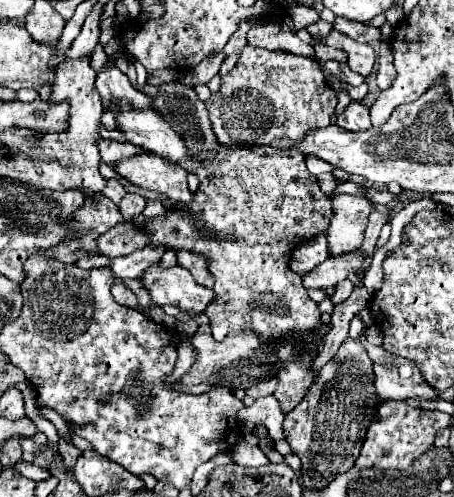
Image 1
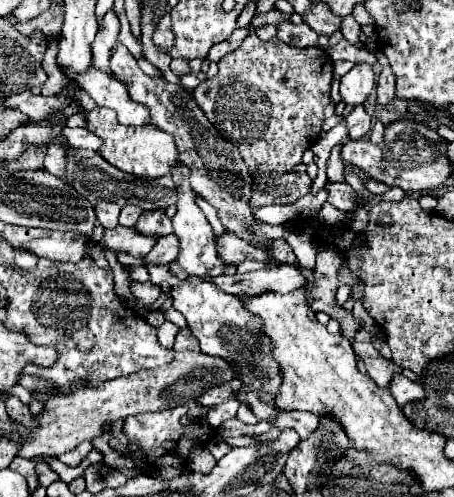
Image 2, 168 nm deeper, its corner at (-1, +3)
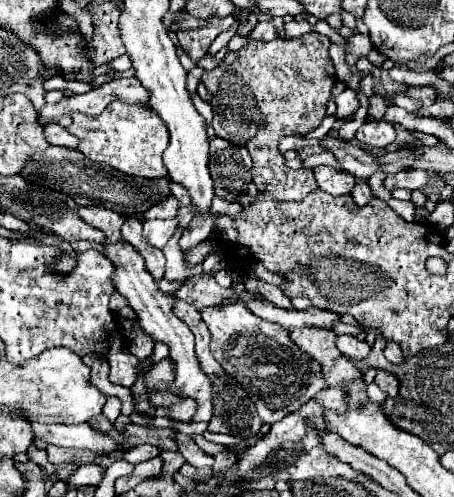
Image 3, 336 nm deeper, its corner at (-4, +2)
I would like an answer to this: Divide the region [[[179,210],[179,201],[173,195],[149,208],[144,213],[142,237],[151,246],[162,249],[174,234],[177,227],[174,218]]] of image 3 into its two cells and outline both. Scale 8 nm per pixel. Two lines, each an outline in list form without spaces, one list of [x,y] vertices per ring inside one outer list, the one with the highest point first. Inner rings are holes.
[[[169,195],[167,199],[159,201],[159,203],[156,203],[155,206],[145,211],[144,221],[174,219],[177,211],[179,210],[179,201],[175,196]]]
[[[146,220],[143,222],[142,237],[144,237],[151,246],[162,249],[177,227],[177,220]]]

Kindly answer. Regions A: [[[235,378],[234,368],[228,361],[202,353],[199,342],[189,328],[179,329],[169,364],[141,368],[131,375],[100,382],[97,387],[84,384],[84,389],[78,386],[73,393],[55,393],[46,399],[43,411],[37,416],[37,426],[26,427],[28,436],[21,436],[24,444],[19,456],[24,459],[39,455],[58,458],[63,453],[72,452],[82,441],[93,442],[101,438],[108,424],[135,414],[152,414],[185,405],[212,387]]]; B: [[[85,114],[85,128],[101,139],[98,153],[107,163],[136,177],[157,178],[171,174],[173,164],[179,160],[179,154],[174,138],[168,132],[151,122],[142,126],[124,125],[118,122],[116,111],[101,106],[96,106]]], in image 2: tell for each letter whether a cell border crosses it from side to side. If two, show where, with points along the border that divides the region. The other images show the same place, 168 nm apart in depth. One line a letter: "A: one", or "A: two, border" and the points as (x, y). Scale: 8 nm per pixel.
A: one
B: one

